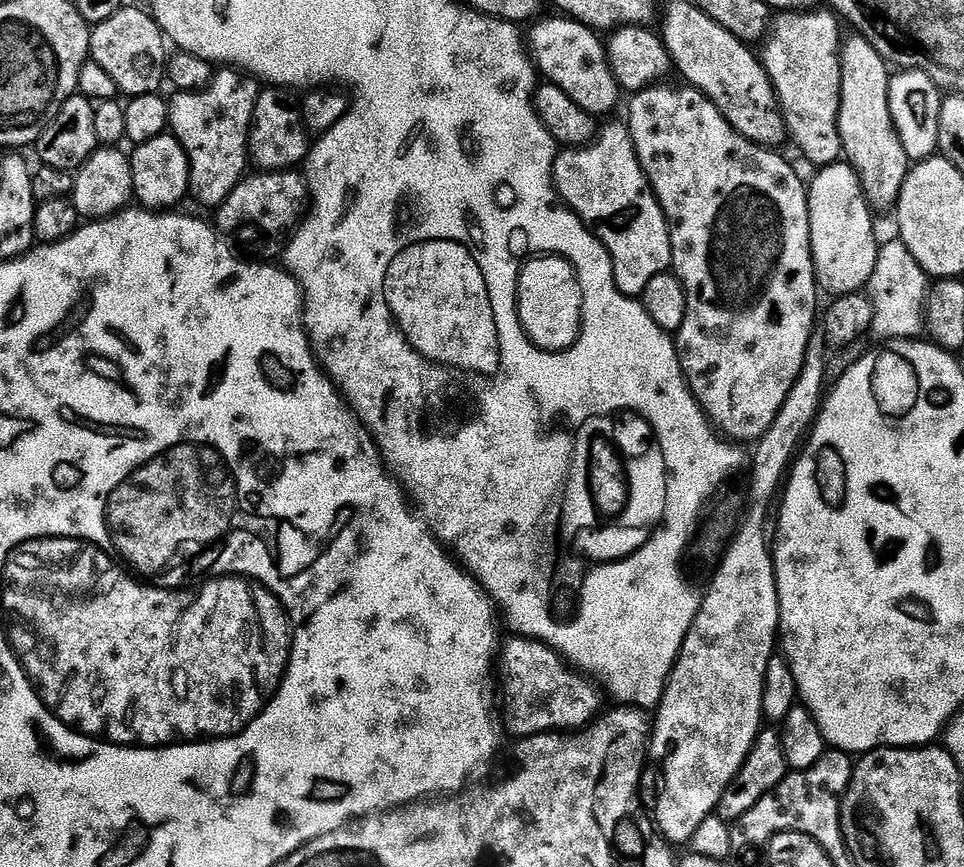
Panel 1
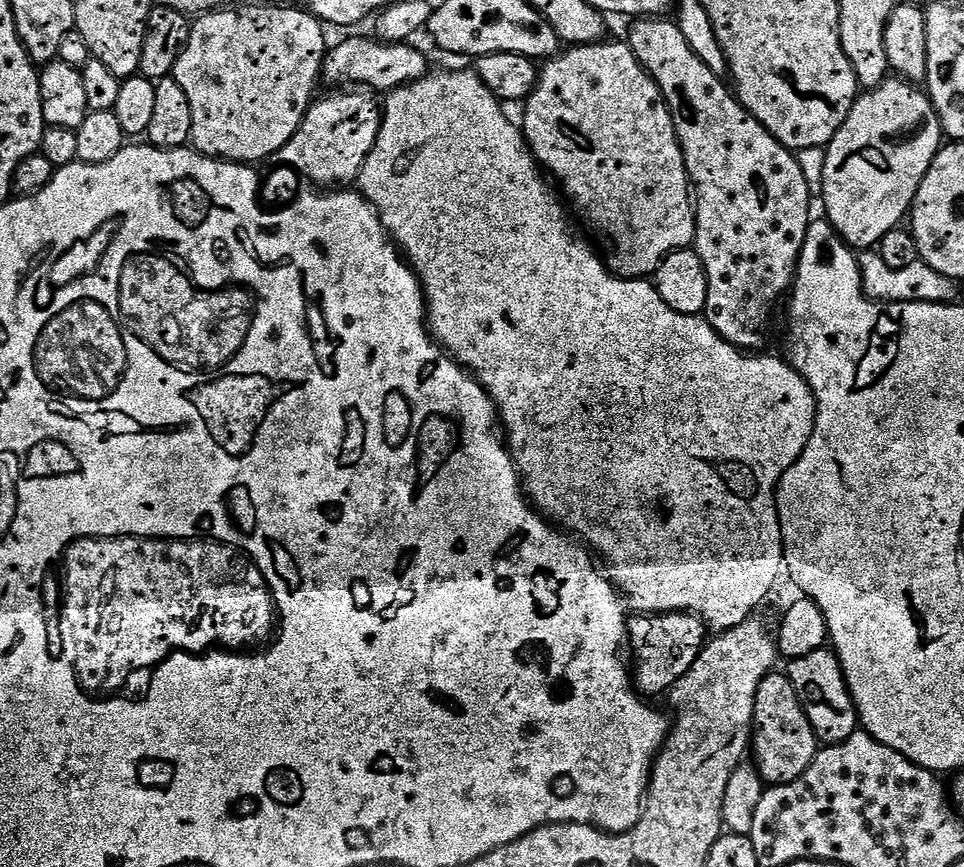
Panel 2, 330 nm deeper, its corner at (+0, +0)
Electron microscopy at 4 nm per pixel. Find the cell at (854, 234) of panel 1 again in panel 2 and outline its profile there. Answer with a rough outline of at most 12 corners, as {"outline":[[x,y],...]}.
{"outline":[[915,83],[865,91],[826,145],[824,208],[856,250],[909,215],[942,147]]}

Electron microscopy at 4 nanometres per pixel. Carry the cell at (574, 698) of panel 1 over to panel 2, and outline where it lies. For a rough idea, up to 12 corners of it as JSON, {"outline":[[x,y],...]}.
{"outline":[[690,612],[628,621],[634,684],[667,693],[706,646]]}

